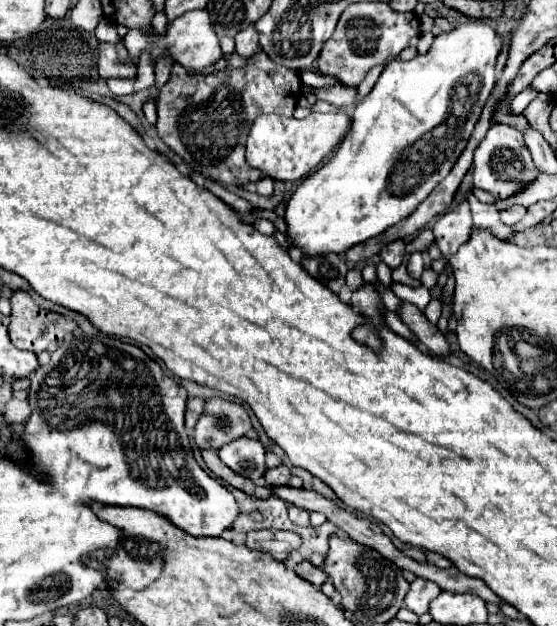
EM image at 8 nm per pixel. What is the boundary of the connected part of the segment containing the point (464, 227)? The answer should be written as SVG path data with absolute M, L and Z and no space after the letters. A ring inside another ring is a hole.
M467 201L457 205L453 211L441 215L439 221L435 221L433 225L435 243L447 259L455 255L465 241L469 241L471 231L473 231L473 221Z

